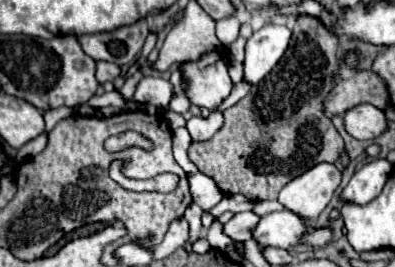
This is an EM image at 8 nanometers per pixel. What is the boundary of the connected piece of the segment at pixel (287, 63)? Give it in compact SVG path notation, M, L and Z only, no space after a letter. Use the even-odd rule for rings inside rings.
M297 16L293 24L293 40L287 48L287 56L277 62L277 66L255 86L251 86L251 92L241 98L235 106L225 110L225 126L207 142L191 142L189 146L189 160L197 164L197 168L211 176L223 194L243 194L253 202L259 200L277 200L279 190L311 166L319 162L337 162L341 158L341 152L345 148L343 138L337 134L335 126L323 112L323 98L331 92L333 76L337 72L337 50L339 50L339 38L333 36L321 24L321 20L313 20L313 16ZM311 38L311 54L309 46L303 46L299 40Z

